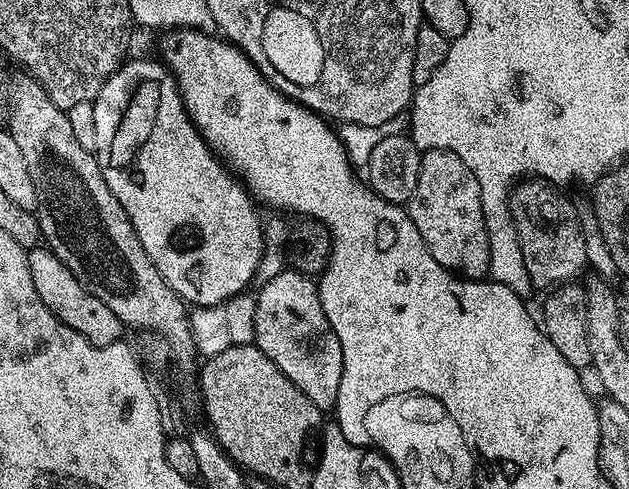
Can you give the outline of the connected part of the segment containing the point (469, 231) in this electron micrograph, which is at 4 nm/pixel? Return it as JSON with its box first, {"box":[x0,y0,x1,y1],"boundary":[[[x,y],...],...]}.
{"box":[407,148,489,278],"boundary":[[[446,148],[422,151],[419,182],[407,211],[435,262],[465,278],[489,276],[489,243],[484,232],[487,212],[481,204],[481,187],[459,154]]]}

